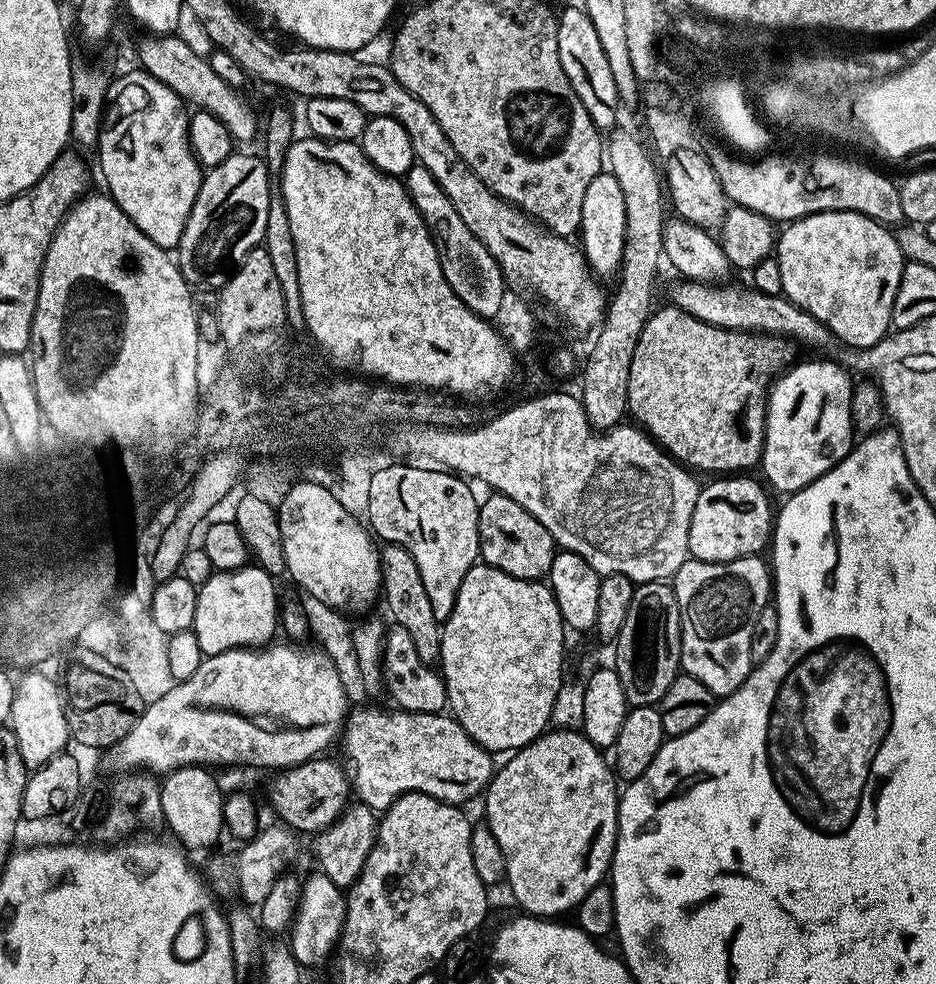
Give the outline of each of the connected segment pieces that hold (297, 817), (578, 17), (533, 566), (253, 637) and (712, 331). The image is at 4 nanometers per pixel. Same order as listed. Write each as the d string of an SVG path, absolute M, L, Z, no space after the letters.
M313 758L293 768L277 771L273 775L276 777L268 784L268 800L280 815L279 823L297 834L321 832L333 824L350 803L350 776L345 765L324 759Z
M570 6L559 13L556 33L558 34L559 61L563 73L582 102L583 108L590 114L591 120L601 131L609 131L616 125L616 108L620 106L617 88L612 71L602 48L594 24L583 7Z
M492 494L488 501L480 504L480 560L489 564L491 568L502 570L514 578L543 581L548 575L552 559L556 557L557 551L558 548L553 543L546 527L536 521L521 504L514 502L509 496Z
M245 566L233 572L213 571L212 577L199 585L191 631L198 638L204 656L217 656L232 648L250 648L271 641L278 632L277 581L265 568Z
M669 306L669 308L657 307L644 324L642 334L636 343L634 358L630 362L628 412L631 415L636 415L641 420L636 419L646 429L648 436L658 441L661 449L667 450L677 461L683 462L689 469L697 470L696 468L701 468L704 472L716 472L712 474L736 474L741 470L748 470L744 468L754 467L755 464L757 467L761 463L764 450L766 397L752 396L752 384L748 384L748 356L752 356L752 360L756 360L756 368L764 368L764 372L779 373L789 363L788 344L784 340L779 340L780 338L776 334L753 334L739 330L715 328L712 324L708 324L704 320L694 319L689 312L683 312L681 308L675 306Z

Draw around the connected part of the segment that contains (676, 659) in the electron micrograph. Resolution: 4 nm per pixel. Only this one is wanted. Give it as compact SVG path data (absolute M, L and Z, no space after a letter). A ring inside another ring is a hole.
M656 580L636 584L626 622L616 635L614 667L622 682L629 705L647 708L659 705L662 694L670 690L670 682L681 675L680 667L680 611L671 583Z

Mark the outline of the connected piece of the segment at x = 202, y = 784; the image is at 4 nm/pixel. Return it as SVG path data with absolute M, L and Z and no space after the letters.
M192 765L190 767L176 768L174 771L167 773L161 781L160 801L165 825L169 827L174 837L183 847L202 848L212 845L224 830L223 827L223 793L220 792L217 782L207 767L203 765Z

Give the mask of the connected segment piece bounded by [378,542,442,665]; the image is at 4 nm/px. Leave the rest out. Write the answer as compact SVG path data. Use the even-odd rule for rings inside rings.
M387 542L379 545L380 583L382 585L382 604L388 607L392 624L407 630L414 642L414 650L418 650L418 658L422 662L435 665L440 658L441 621L434 618L434 609L430 606L430 597L426 595L426 586L422 586L422 574L418 574L418 566L412 555L402 546Z

